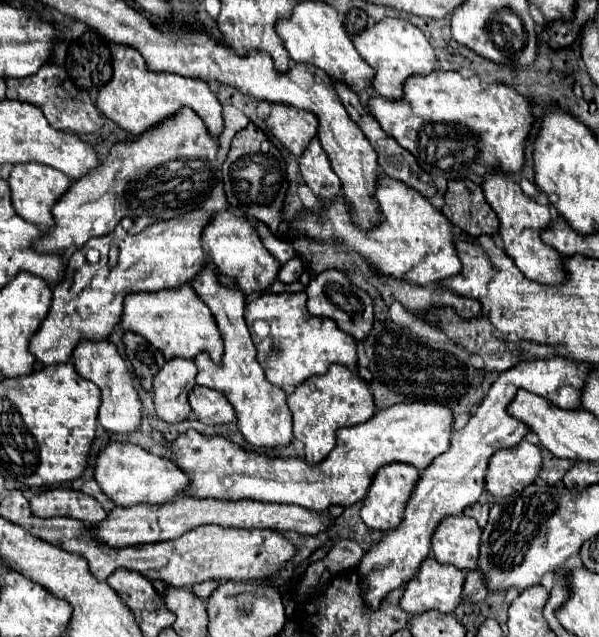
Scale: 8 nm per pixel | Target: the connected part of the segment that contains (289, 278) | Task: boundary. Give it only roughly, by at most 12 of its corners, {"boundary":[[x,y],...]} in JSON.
{"boundary":[[294,257],[280,268],[278,278],[290,284],[304,271],[299,257]]}

